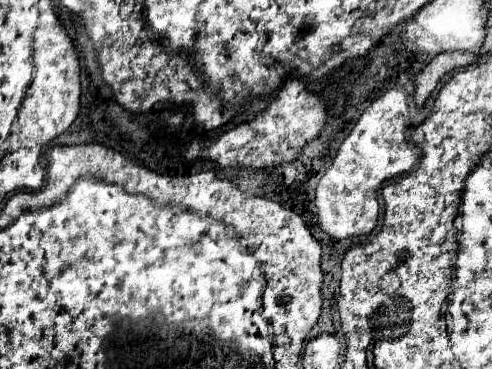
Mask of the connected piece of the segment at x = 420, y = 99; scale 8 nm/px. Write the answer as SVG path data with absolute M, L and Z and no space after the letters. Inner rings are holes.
M440 53L436 55L424 69L422 73L416 77L414 83L414 103L418 109L422 109L428 101L428 97L432 95L432 91L436 89L436 85L440 83L440 79L450 73L456 71L460 67L468 67L476 61L476 55L472 53Z

